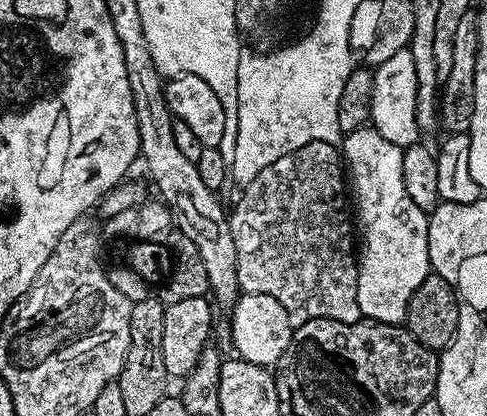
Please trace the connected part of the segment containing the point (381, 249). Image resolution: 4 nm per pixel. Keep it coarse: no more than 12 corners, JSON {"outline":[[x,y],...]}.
{"outline":[[378,121],[342,144],[360,210],[358,297],[407,324],[432,278],[409,144]]}

